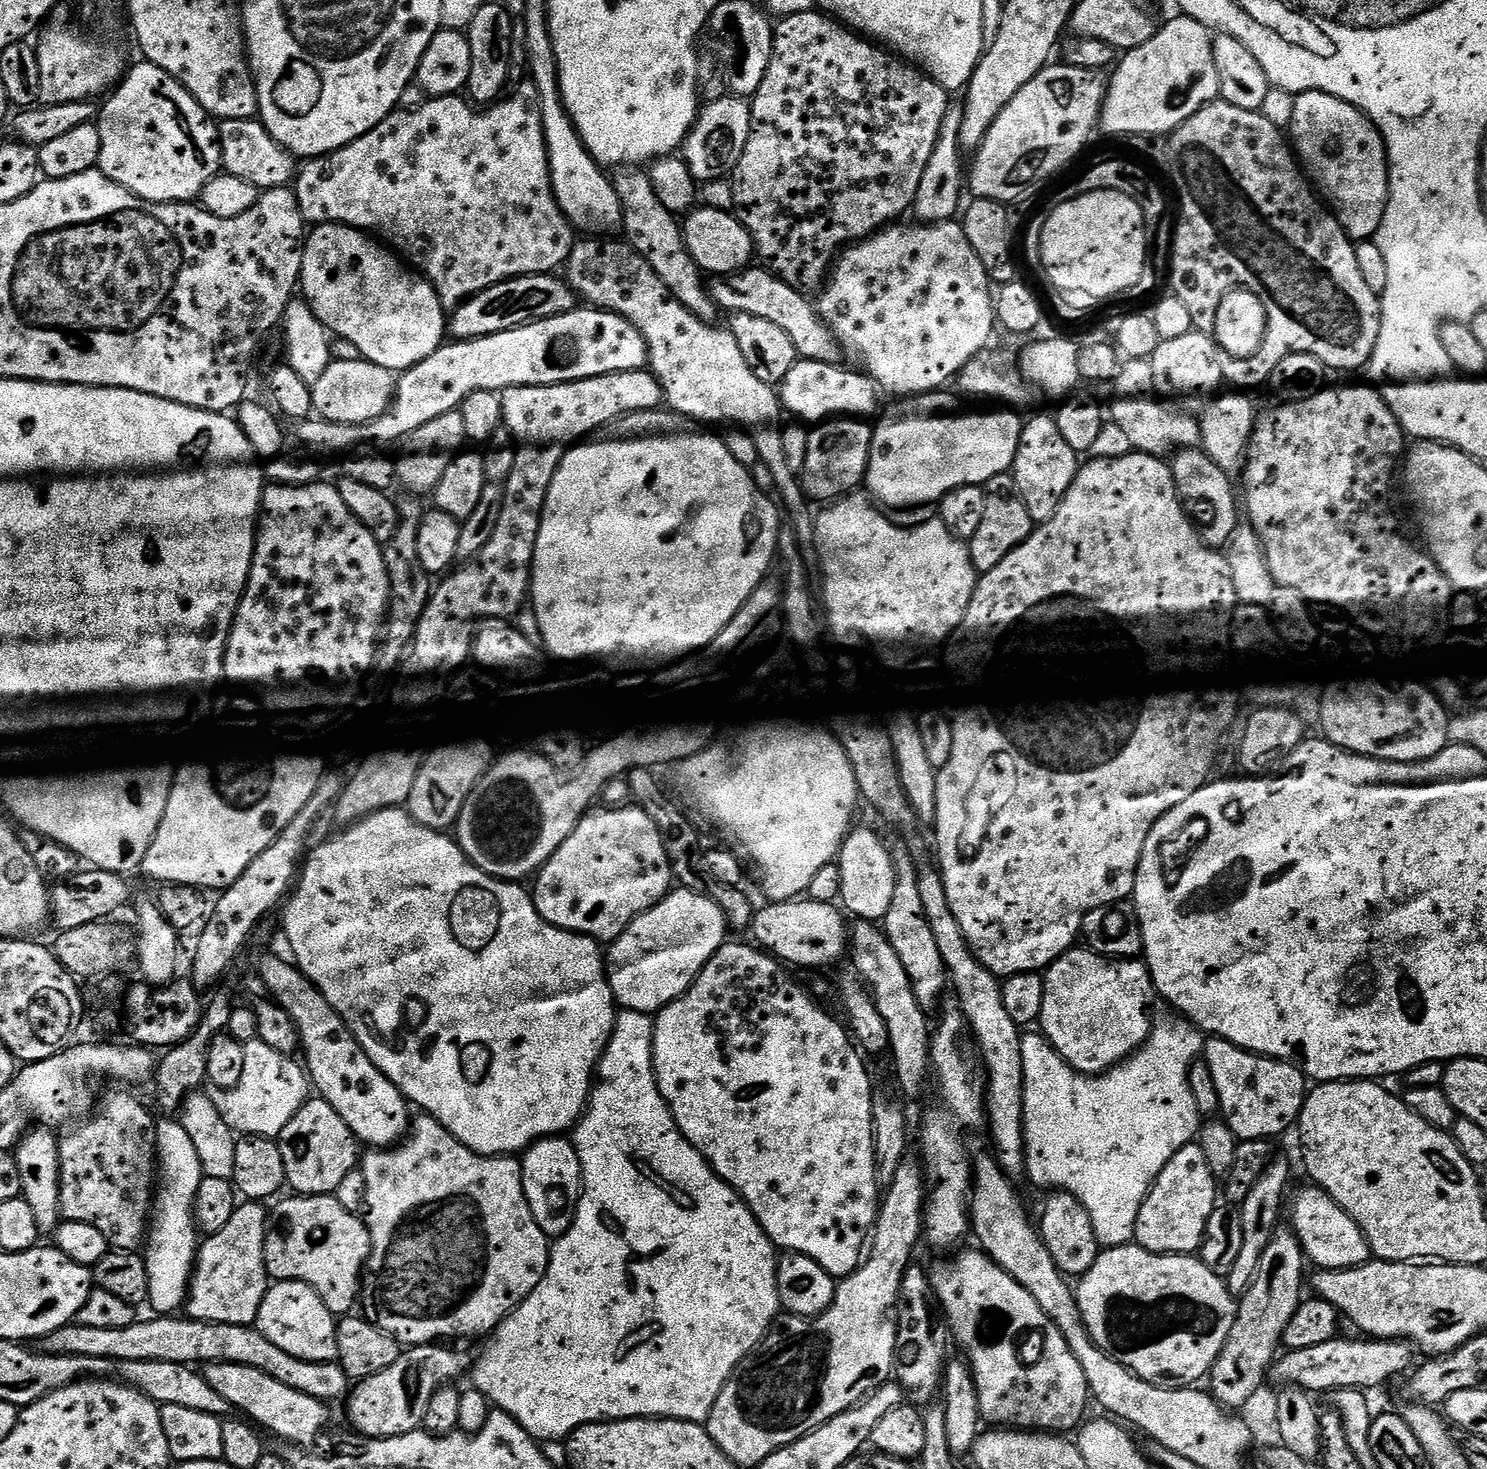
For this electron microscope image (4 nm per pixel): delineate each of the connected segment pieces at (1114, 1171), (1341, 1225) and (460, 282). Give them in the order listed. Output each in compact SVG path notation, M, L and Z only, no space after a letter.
M1175 1010L1164 1011L1168 1012L1157 1011L1153 1015L1152 1032L1148 1035L1148 1041L1144 1043L1143 1048L1133 1052L1124 1063L1095 1076L1074 1071L1053 1050L1052 1043L1044 1039L1043 1035L1025 1035L1020 1041L1022 1066L1024 1067L1024 1159L1027 1179L1032 1179L1040 1188L1048 1188L1044 1190L1068 1192L1078 1202L1082 1202L1082 1206L1086 1206L1086 1214L1090 1214L1090 1222L1094 1222L1094 1234L1098 1238L1101 1249L1117 1248L1123 1244L1133 1243L1138 1214L1142 1210L1142 1202L1148 1197L1148 1192L1152 1189L1153 1182L1158 1178L1158 1174L1162 1174L1166 1162L1170 1162L1170 1158L1174 1158L1174 1154L1178 1154L1178 1150L1182 1150L1197 1139L1198 1129L1202 1124L1200 1112L1194 1106L1194 1094L1190 1094L1188 1071L1192 1069L1194 1061L1204 1051L1205 1033L1201 1032L1195 1024L1191 1024L1188 1017L1181 1016L1179 1012Z
M1307 1186L1296 1196L1292 1204L1292 1221L1290 1227L1295 1232L1298 1242L1302 1246L1305 1257L1312 1260L1320 1270L1342 1270L1344 1268L1357 1268L1368 1263L1370 1249L1364 1231L1318 1187Z
M524 82L514 92L516 93L512 97L509 95L507 98L501 98L483 110L473 106L460 94L428 98L425 99L422 106L417 108L405 108L390 113L383 122L374 126L374 130L370 130L362 138L350 142L346 147L339 148L337 152L332 152L329 156L317 156L301 163L294 177L294 191L305 221L312 226L342 224L345 228L358 228L372 234L385 232L390 239L396 240L397 249L395 248L395 251L397 253L399 253L398 251L405 252L409 260L407 263L409 265L417 264L417 266L412 266L419 269L424 279L436 287L437 296L446 310L459 308L474 294L503 280L539 272L555 273L559 264L561 267L568 263L568 255L572 253L574 243L574 229L562 214L552 189L552 175L548 161L546 134L542 126L542 110L540 109L538 90L531 82Z

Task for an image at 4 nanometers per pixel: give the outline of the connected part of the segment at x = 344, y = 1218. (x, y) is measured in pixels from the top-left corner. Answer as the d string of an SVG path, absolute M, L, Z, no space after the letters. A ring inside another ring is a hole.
M292 1194L289 1197L276 1209L271 1209L268 1218L268 1231L264 1234L264 1261L269 1277L273 1281L306 1282L334 1314L351 1313L355 1304L357 1307L362 1277L368 1257L372 1255L372 1239L367 1223L357 1213L346 1210L334 1194Z

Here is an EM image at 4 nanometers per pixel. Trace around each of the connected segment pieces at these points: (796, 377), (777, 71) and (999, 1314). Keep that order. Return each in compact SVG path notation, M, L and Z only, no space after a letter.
M798 358L778 386L781 407L787 413L789 411L798 416L797 419L810 420L809 422L822 421L830 416L870 417L869 415L875 410L880 396L882 397L881 389L867 372L857 370L852 366L843 368L842 365L843 363L840 362L831 364L830 362L818 362L814 359Z
M813 10L783 17L775 25L772 33L772 53L770 66L766 66L766 78L762 78L762 86L758 86L756 95L750 100L752 129L746 142L746 150L738 166L730 174L731 207L734 209L736 219L742 222L742 226L750 234L758 260L760 256L759 263L790 286L801 290L819 289L825 283L841 249L889 225L900 218L904 211L907 213L918 194L918 182L922 182L922 170L926 170L926 162L930 160L944 115L950 107L948 99L950 99L948 89L930 79L915 64L905 62L891 51L877 46L871 39L853 32L851 28L837 22L823 11Z
M957 1251L956 1261L933 1271L931 1278L951 1339L960 1343L963 1359L968 1361L968 1368L972 1371L981 1421L988 1426L1007 1426L1032 1434L1068 1434L1071 1428L1079 1429L1085 1419L1084 1411L1090 1405L1090 1393L1086 1374L1082 1374L1082 1366L1078 1366L1078 1358L1074 1358L1058 1326L1054 1326L1054 1322L1046 1318L1042 1306L1034 1302L1030 1290L1010 1278L1010 1274L1006 1274L1006 1270L998 1267L983 1251L975 1251Z

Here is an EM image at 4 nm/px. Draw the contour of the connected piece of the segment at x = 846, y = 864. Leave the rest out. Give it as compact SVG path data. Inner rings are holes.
M855 828L847 833L840 846L838 863L842 874L842 890L839 903L849 913L852 911L856 920L880 922L883 921L886 910L890 910L890 902L894 898L894 856L891 851L888 853L884 840L878 833L871 832L868 828Z

